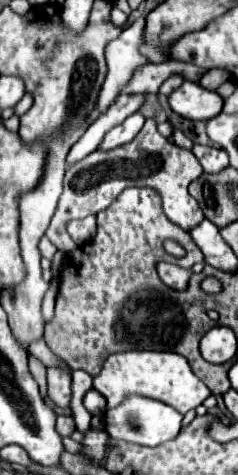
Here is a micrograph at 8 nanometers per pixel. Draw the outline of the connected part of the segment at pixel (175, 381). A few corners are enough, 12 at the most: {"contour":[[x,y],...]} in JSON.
{"contour":[[176,352],[112,354],[92,386],[108,408],[128,394],[180,414],[208,386]]}

